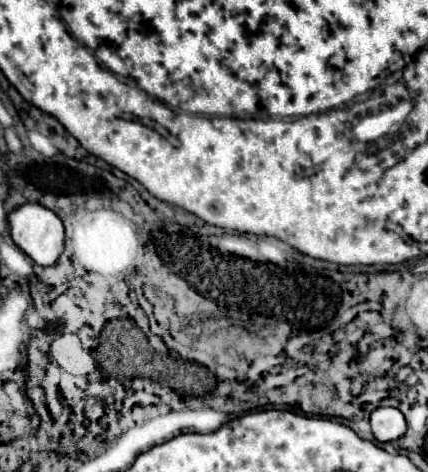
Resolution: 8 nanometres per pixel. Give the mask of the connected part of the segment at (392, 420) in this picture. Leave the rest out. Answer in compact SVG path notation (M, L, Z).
M376 408L372 412L372 432L378 442L390 442L406 432L404 414L396 408Z

